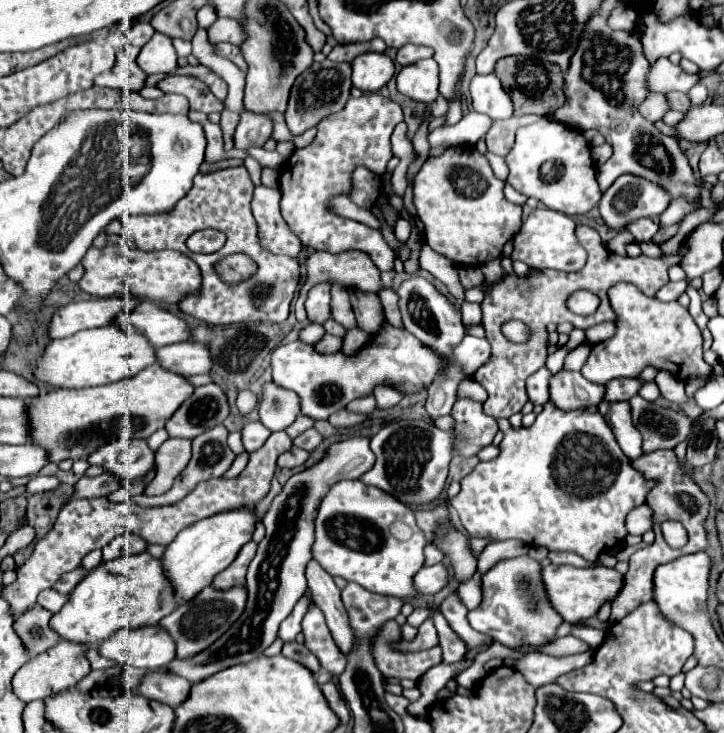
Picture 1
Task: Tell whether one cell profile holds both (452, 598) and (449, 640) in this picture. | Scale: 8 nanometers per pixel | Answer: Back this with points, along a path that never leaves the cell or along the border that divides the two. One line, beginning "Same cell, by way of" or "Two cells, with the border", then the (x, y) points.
Two cells, with the border (436, 609), (440, 609), (452, 630), (462, 638), (470, 650)

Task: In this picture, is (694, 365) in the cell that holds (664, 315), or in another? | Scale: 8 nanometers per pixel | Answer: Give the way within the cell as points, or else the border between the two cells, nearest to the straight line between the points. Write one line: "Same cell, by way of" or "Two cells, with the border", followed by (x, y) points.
Same cell, by way of (673, 343)

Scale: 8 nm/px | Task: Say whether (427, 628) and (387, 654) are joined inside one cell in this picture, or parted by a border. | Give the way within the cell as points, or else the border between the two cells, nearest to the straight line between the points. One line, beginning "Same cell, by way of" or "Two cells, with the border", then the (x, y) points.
Two cells, with the border (403, 639), (401, 642), (398, 642), (395, 645), (397, 649), (405, 651), (420, 651), (427, 650), (428, 648), (433, 648), (433, 645), (439, 645)

